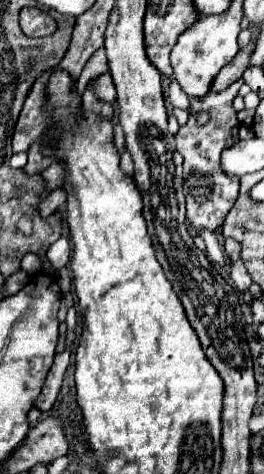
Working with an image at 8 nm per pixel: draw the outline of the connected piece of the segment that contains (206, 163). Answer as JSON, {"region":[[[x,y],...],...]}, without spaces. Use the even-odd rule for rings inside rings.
{"region":[[[243,79],[235,81],[233,85],[229,85],[229,89],[221,91],[221,93],[209,93],[207,97],[191,99],[189,121],[175,135],[177,151],[185,159],[183,161],[183,169],[185,169],[183,191],[187,197],[187,219],[191,221],[191,225],[197,231],[199,229],[217,231],[223,225],[225,215],[229,213],[229,209],[233,207],[233,203],[239,197],[239,179],[223,175],[223,171],[219,167],[219,155],[225,147],[233,145],[233,141],[239,139],[239,135],[237,135],[239,119],[237,119],[237,113],[231,103],[233,103],[233,97],[239,93],[241,85],[243,85]],[[197,113],[207,113],[209,121],[205,125],[199,125],[195,119]]]}

